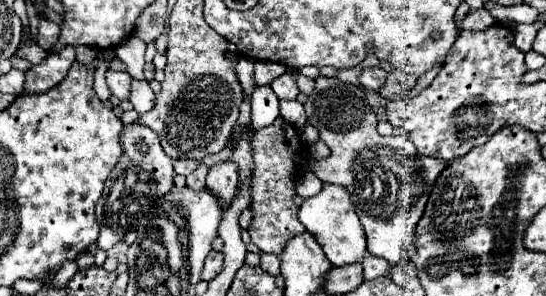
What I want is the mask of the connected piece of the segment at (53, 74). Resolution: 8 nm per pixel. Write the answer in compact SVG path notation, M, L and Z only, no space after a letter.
M72 45L60 49L60 53L50 53L40 65L32 65L32 69L26 71L26 85L22 95L46 93L68 75L68 69L72 67L72 63L74 63Z

